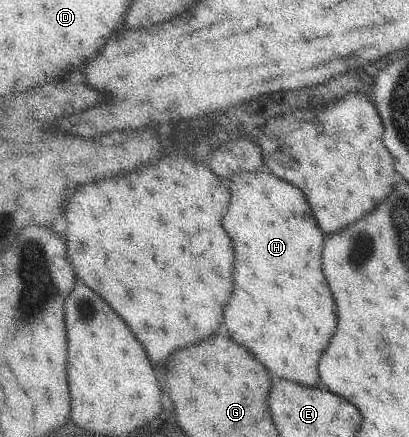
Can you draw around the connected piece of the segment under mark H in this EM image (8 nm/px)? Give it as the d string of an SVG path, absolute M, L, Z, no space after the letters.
M237 172L233 178L233 206L225 228L237 242L237 270L235 294L227 306L227 328L237 342L249 346L269 370L281 378L293 378L317 386L321 382L319 362L329 348L339 328L339 314L335 294L325 278L323 248L327 242L325 230L319 226L315 212L305 192L273 172Z

